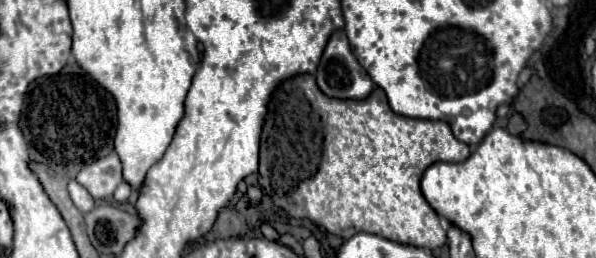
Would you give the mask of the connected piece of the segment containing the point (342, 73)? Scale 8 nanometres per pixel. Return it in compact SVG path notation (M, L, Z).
M343 30L331 34L315 78L319 88L331 98L361 100L373 90L373 82L353 56Z

